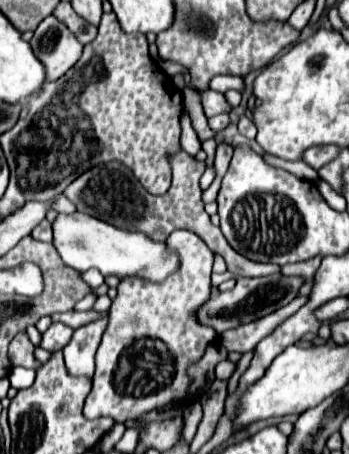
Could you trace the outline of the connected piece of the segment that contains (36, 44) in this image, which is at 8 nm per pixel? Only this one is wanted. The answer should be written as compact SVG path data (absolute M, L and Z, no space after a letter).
M54 16L40 22L30 46L46 70L48 82L64 76L82 54L82 44L72 38L72 32L68 32L68 28L64 28Z

